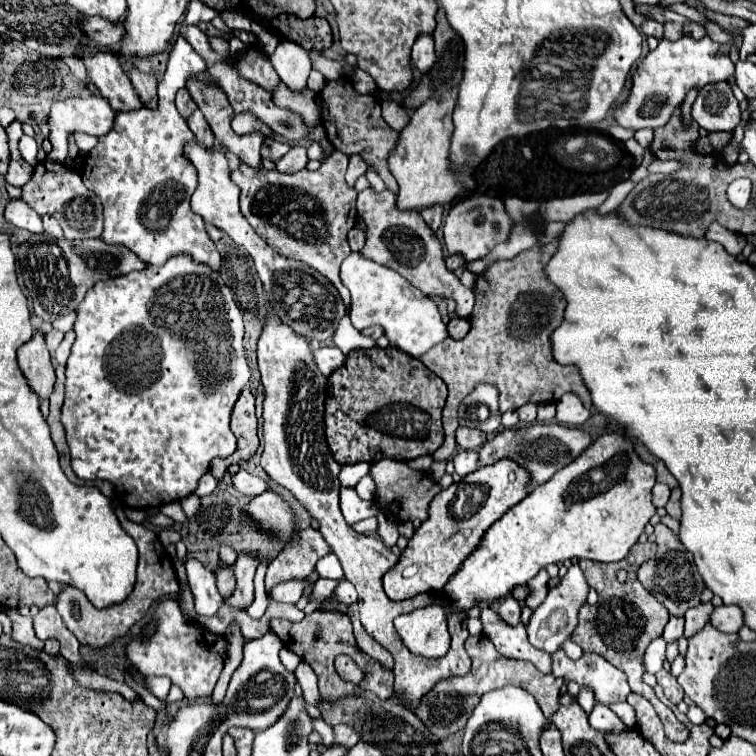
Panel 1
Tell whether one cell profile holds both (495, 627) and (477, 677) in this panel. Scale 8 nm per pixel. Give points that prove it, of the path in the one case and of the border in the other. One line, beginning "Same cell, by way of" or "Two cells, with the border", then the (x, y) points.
Two cells, with the border (482, 634), (485, 634), (493, 642), (493, 645), (495, 645), (501, 655), (511, 659), (530, 661), (543, 673), (552, 672)

